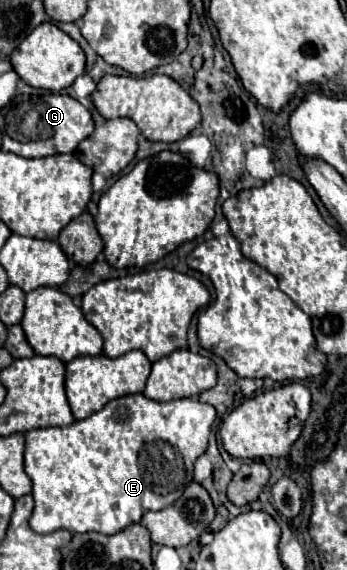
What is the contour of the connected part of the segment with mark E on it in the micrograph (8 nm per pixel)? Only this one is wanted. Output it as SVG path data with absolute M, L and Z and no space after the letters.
M136 393L118 397L110 401L102 411L90 415L88 419L74 421L64 429L46 427L28 431L24 469L32 479L32 497L36 503L30 517L32 531L40 535L54 533L58 529L66 529L70 533L96 531L102 535L116 535L128 525L140 523L144 511L166 509L192 483L192 465L196 457L200 457L208 447L214 419L216 409L198 399L176 399L160 403L146 399L142 393Z

